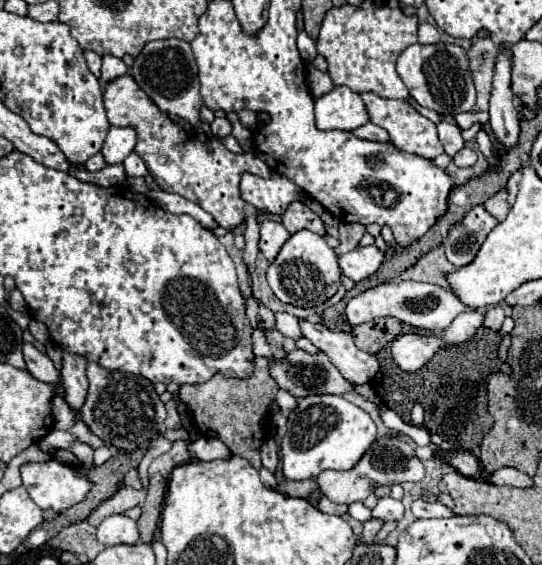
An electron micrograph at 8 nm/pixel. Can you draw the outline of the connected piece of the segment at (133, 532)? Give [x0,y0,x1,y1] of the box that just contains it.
[97,514,139,546]

